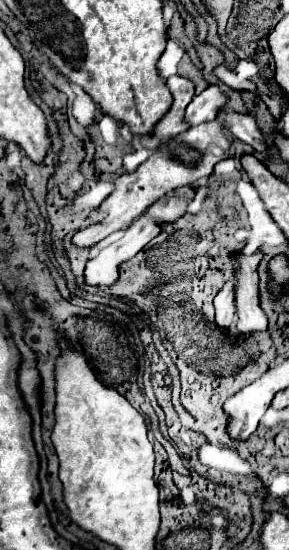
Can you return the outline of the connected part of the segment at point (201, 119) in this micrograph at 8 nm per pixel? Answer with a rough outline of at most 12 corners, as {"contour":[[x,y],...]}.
{"contour":[[216,85],[206,87],[186,107],[190,127],[216,119],[226,97]]}

